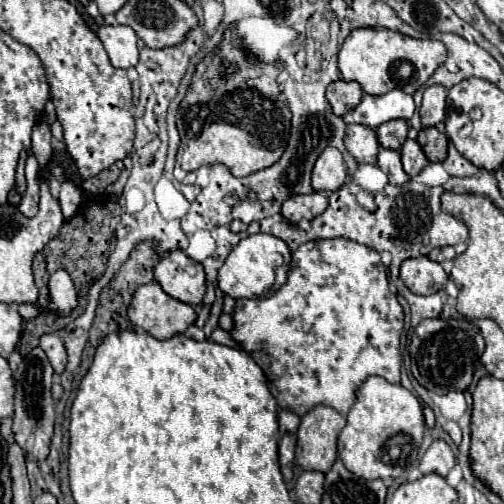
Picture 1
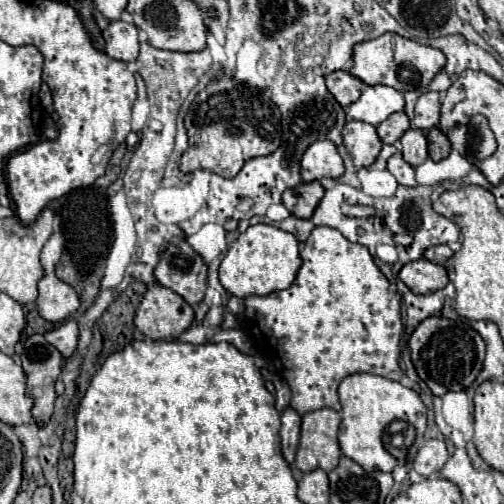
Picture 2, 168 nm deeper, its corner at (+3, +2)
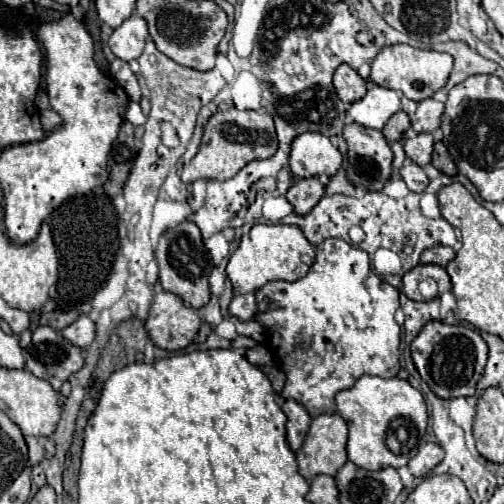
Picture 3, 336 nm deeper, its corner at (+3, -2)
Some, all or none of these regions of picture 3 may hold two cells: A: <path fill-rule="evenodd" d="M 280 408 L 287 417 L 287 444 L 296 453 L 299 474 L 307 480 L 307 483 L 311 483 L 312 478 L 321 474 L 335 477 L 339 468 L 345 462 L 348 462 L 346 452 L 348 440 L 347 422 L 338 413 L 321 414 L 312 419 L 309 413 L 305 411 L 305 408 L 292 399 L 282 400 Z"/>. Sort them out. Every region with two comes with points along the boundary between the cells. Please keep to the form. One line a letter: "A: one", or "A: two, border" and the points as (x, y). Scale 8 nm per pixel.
A: two, border (312, 419), (304, 439), (296, 452)

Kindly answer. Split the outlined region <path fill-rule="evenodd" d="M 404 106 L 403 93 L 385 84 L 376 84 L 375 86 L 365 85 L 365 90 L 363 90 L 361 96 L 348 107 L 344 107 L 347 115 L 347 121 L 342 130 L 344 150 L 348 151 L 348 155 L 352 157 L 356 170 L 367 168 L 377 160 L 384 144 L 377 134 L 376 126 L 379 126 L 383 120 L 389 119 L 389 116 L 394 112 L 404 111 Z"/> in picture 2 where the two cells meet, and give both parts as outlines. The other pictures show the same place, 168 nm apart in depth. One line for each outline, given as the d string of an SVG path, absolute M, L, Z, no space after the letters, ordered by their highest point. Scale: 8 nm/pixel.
M385 84L365 85L365 90L355 102L344 107L347 119L359 120L379 126L394 112L404 111L403 93Z
M347 119L342 130L342 139L344 150L352 157L356 170L371 166L384 145L375 126L353 119Z

